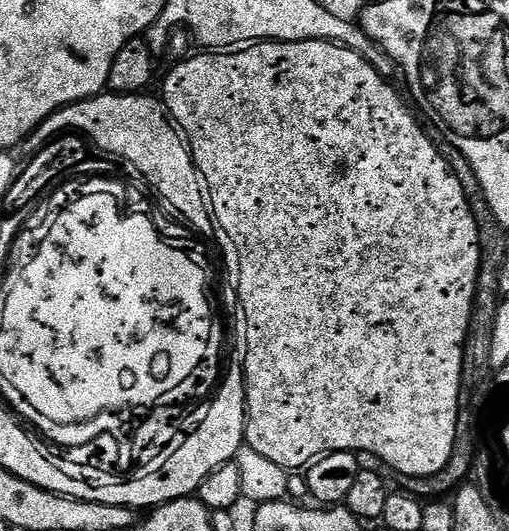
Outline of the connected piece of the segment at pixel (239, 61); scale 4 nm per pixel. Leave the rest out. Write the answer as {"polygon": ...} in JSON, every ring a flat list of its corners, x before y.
{"polygon":[[305,39,301,43,283,43,280,41,262,41,252,44,248,49,233,49,228,53,201,53,182,61,178,67,169,71,165,79,165,95,163,102,170,119,179,128,184,140,189,144,193,153,193,163,197,166,197,173,205,194,211,204,211,214,214,224,219,226,221,235,232,233,233,243,241,250,241,295,243,297,243,311,249,318,247,332,249,337,249,397,245,400,245,442,255,453,263,453,275,465,286,469,293,467,308,468,309,464,318,457,327,455,331,451,351,451,362,453,366,451,377,459,382,459,393,471,398,471,401,477,422,479,428,475,439,473,447,461,451,461,451,453,455,445,457,412,461,393,461,370,464,363,465,338,468,336,469,322,472,320,473,301,476,297,477,278,480,273,480,233,476,219,472,216,471,205,463,193,463,187,447,161,440,156,439,151,431,140,427,139,421,128,418,116,409,112,410,104,397,96,393,87,388,87,390,80,386,76,378,75,368,66,359,53,339,43,330,43,328,39]]}

